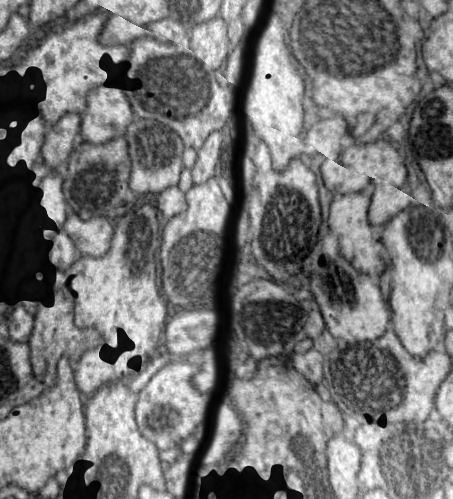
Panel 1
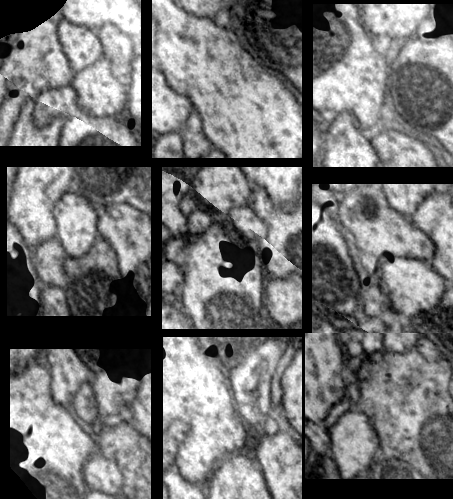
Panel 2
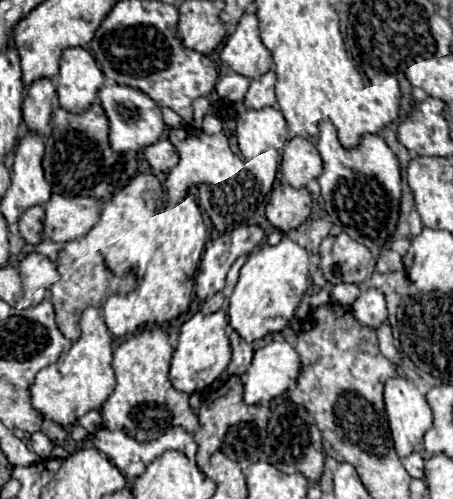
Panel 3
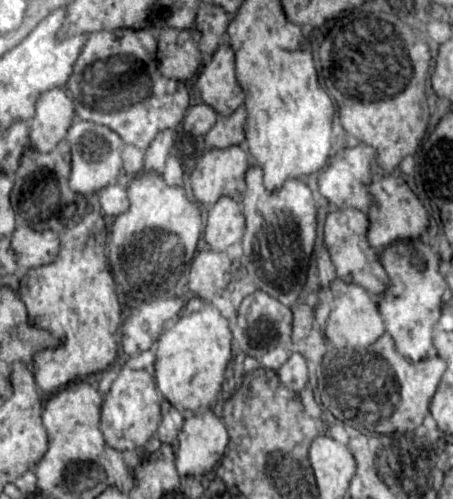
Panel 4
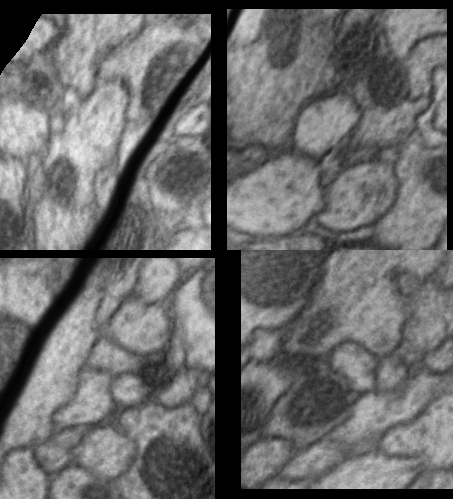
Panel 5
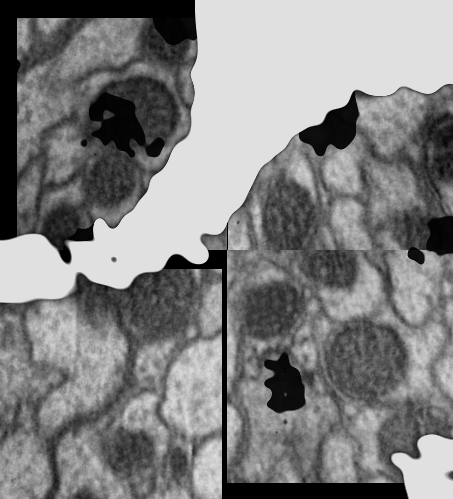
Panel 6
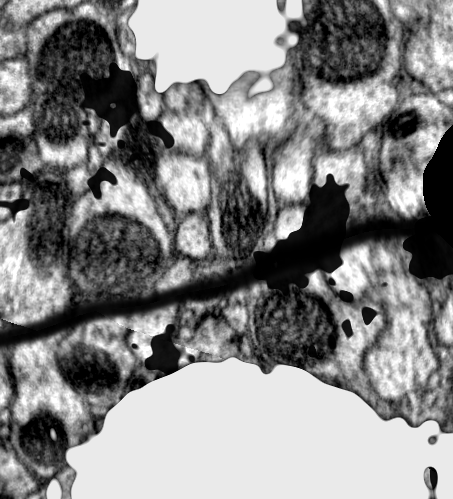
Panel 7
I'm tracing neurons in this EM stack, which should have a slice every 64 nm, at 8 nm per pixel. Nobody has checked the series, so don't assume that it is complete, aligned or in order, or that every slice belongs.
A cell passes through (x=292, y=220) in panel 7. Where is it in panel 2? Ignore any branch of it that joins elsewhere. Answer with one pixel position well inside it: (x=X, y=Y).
(x=377, y=228)

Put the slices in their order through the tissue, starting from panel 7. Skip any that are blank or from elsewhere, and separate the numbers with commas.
7, 6, 1, 5, 4, 3, 2

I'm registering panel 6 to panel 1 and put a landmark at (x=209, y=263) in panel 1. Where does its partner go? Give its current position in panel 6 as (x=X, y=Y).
(x=159, y=285)

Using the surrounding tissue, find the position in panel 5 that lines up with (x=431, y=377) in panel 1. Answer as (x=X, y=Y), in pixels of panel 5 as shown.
(x=127, y=62)

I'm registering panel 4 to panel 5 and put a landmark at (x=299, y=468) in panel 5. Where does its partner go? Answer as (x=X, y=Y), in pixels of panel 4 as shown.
(x=11, y=142)

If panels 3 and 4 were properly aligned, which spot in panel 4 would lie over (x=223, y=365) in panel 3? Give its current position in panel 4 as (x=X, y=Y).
(x=155, y=427)

